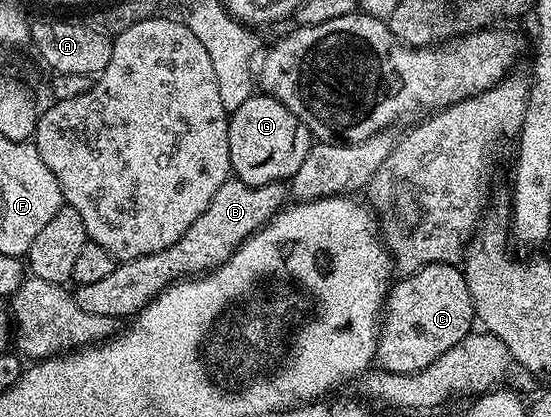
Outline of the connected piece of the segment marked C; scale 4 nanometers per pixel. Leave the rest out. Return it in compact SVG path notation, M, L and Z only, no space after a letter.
M453 264L424 266L419 272L404 275L397 281L390 285L389 294L385 298L385 309L377 335L376 361L380 369L392 374L414 374L425 370L427 364L435 364L435 360L439 360L439 356L443 356L447 348L455 348L459 340L470 334L475 326L473 301L464 273Z

